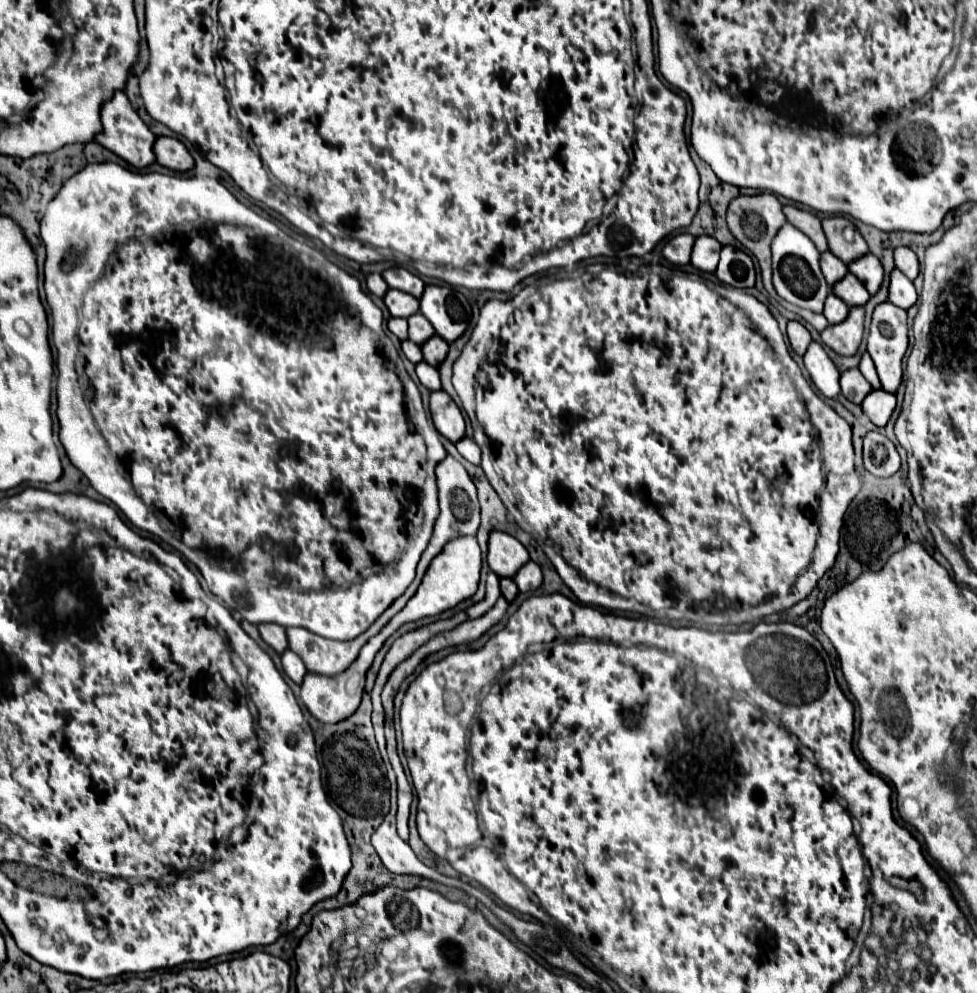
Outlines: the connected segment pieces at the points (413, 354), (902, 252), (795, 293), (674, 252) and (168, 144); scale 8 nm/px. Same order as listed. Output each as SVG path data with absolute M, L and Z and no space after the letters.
M402 341L402 351L404 351L404 355L412 361L412 363L418 363L418 361L422 361L422 351L420 351L420 347L416 345L416 343L412 343L412 341Z
M896 247L894 249L894 259L896 259L896 267L908 277L908 279L916 279L918 271L920 271L920 263L916 253L910 247Z
M786 223L778 233L776 239L772 241L772 269L774 269L774 287L782 299L786 299L792 305L810 309L814 313L822 313L824 299L830 291L820 265L818 265L818 249L816 245L796 227Z
M686 233L686 235L676 235L672 237L666 247L664 247L664 257L674 263L674 265L686 265L690 261L690 253L692 253L692 245L694 245L694 235Z
M164 135L156 137L154 155L162 167L168 167L174 171L186 171L186 169L192 169L194 165L194 159L188 153L188 149L174 137L164 137Z

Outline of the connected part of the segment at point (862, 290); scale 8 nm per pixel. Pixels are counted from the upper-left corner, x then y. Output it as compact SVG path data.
M852 273L844 275L844 279L840 279L840 283L836 283L836 287L832 287L832 293L838 295L848 307L866 305L866 301L870 299L870 293L866 291L866 287Z

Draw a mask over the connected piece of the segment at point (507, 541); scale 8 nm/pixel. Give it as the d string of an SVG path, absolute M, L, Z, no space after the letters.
M492 531L488 539L488 565L498 577L514 577L528 561L528 551L520 541L508 533Z

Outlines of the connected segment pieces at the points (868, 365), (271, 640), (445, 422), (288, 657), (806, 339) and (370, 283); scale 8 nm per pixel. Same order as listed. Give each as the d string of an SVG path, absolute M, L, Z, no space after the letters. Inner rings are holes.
M868 353L862 355L862 361L860 361L858 369L862 371L862 375L868 379L868 383L870 383L874 389L880 387L880 381L878 381L878 375L876 375L876 369L874 369L874 361L872 361L872 357L870 357Z
M262 623L262 625L258 625L258 631L260 631L260 637L262 637L270 647L274 647L278 653L282 653L282 651L288 647L286 629L280 627L278 623Z
M440 389L430 393L430 413L434 427L452 443L464 437L464 417L452 397Z
M286 649L282 653L282 667L284 667L284 673L294 681L294 683L302 683L302 677L306 675L304 671L304 663L302 659L292 651L292 649Z
M788 321L788 339L790 339L790 345L792 349L798 353L798 355L804 355L812 337L808 333L808 329L800 323L800 321Z
M370 273L370 275L366 277L366 287L368 287L370 293L374 293L374 295L378 295L378 297L384 297L384 293L388 291L388 285L384 283L384 279L382 279L380 273Z

